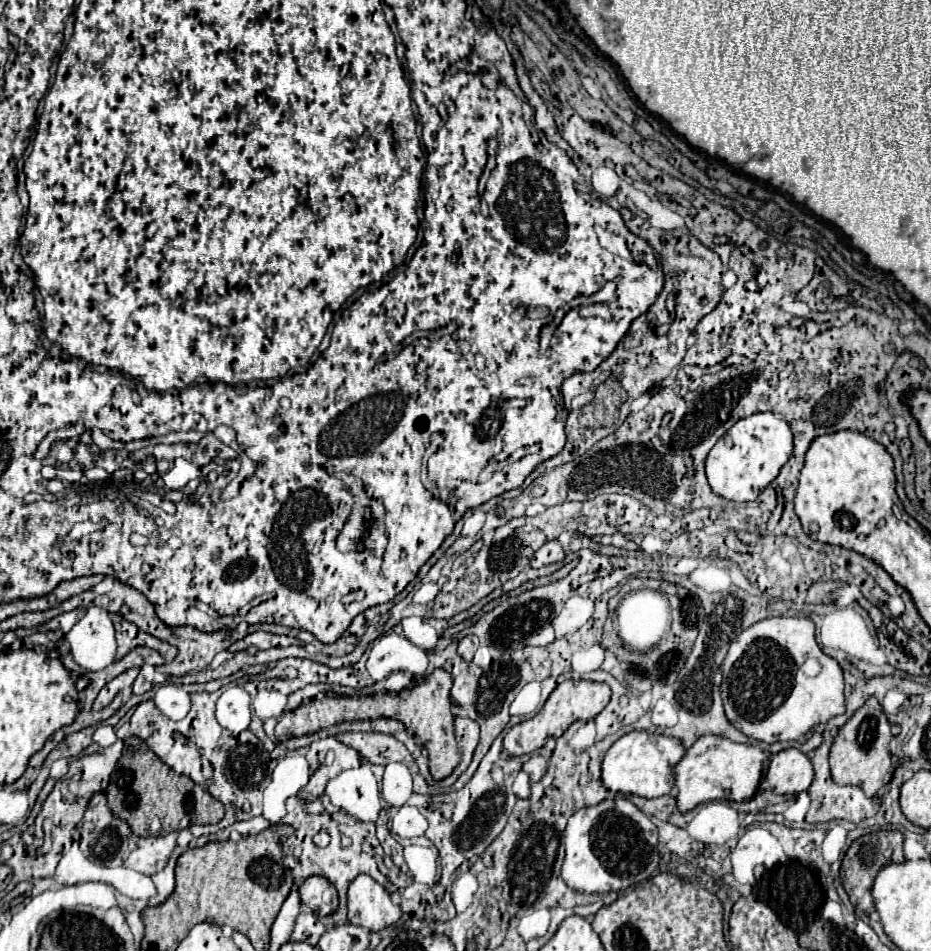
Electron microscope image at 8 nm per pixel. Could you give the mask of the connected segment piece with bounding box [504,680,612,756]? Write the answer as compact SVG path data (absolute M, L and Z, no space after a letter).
M566 680L566 682L558 684L556 690L548 696L542 710L534 718L528 718L508 730L508 734L504 736L504 750L510 756L522 756L522 754L530 754L530 752L542 748L546 744L546 738L562 736L572 722L592 720L596 714L600 714L606 708L606 704L610 702L610 694L612 694L612 690L604 682Z

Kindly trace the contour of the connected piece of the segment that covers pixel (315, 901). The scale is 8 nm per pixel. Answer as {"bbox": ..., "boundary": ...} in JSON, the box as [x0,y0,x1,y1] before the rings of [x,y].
{"bbox":[300,876,338,916],"boundary":[[[308,876],[300,888],[300,900],[312,908],[318,916],[328,916],[338,906],[338,894],[336,888],[322,876]]]}

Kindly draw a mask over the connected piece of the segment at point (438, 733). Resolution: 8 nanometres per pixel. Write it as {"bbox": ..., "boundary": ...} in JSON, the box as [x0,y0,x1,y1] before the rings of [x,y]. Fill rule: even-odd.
{"bbox":[275,668,460,780],"boundary":[[[438,668],[430,676],[426,676],[422,682],[416,682],[410,688],[404,688],[402,692],[386,692],[386,694],[374,694],[374,696],[326,696],[324,700],[312,700],[308,704],[298,706],[296,710],[284,714],[275,727],[275,737],[279,742],[283,742],[292,737],[304,736],[318,732],[322,728],[334,726],[344,720],[376,720],[376,718],[394,718],[404,722],[406,730],[410,734],[416,734],[424,748],[428,750],[430,758],[430,774],[434,780],[442,780],[452,774],[452,770],[460,762],[458,754],[458,744],[454,738],[454,716],[450,712],[452,700],[450,700],[450,688],[452,688],[452,678],[446,670]]]}

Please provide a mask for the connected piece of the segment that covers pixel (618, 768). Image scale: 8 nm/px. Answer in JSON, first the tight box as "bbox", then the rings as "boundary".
{"bbox":[602,730,686,798],"boundary":[[[632,730],[618,738],[606,752],[602,762],[602,782],[610,792],[636,794],[644,798],[658,798],[672,790],[674,768],[682,760],[686,748],[682,740],[666,734],[650,734],[646,730]]]}

